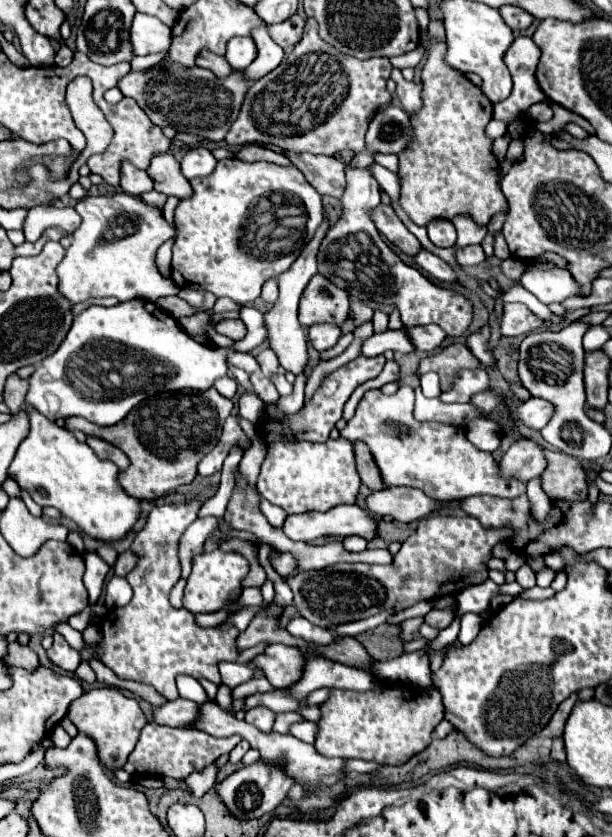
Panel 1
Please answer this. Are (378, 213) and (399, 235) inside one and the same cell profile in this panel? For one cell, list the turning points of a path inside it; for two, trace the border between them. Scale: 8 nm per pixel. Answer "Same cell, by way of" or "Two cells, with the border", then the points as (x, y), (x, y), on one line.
Same cell, by way of (385, 227)

